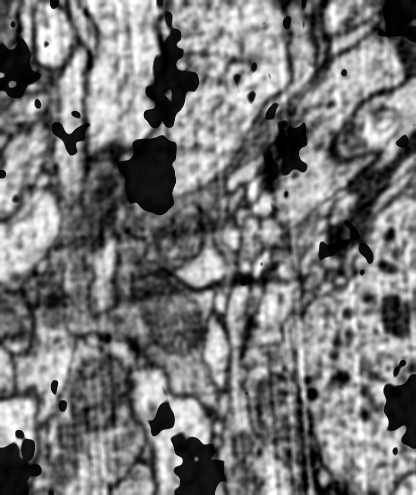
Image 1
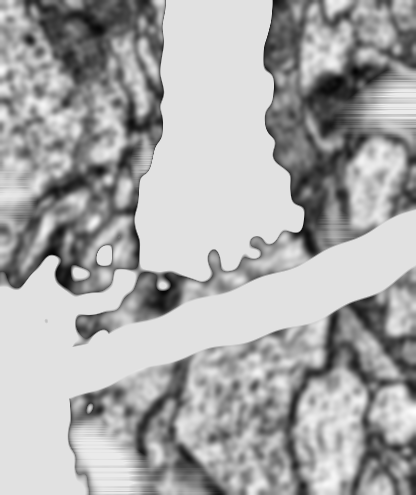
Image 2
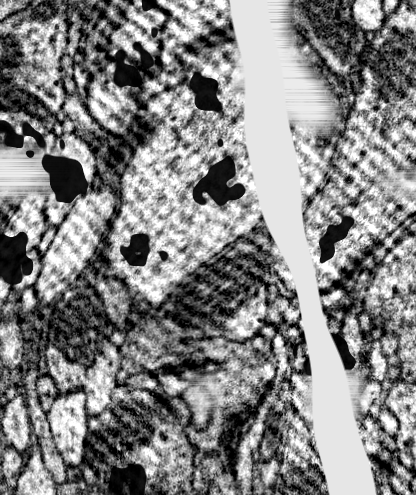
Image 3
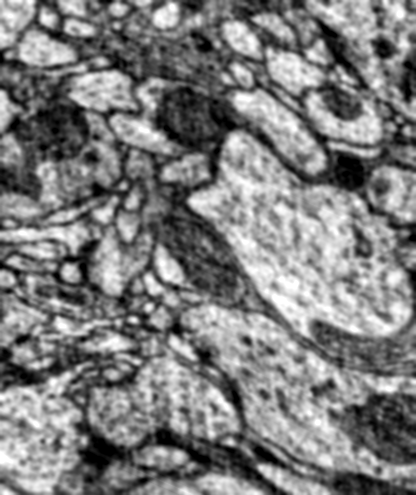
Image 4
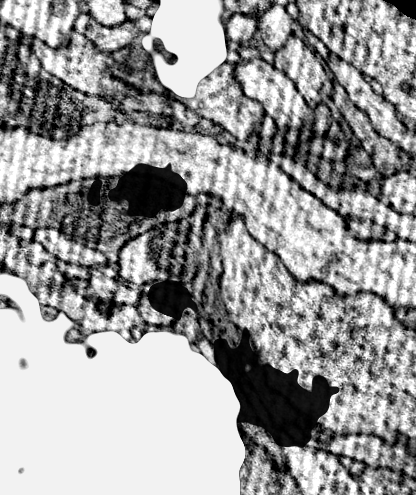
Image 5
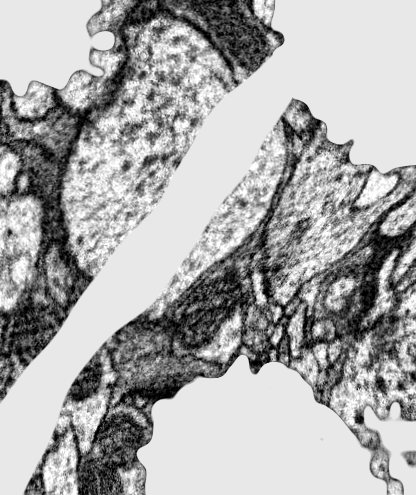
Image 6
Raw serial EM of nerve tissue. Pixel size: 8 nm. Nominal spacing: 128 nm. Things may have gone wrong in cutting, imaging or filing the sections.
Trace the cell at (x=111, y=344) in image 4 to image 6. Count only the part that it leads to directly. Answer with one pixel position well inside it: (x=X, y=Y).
(x=295, y=329)

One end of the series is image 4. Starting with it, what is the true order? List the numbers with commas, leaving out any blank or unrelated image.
4, 3, 6, 2, 1, 5

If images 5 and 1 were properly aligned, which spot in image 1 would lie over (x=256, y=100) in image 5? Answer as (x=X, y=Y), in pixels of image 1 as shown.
(x=10, y=213)

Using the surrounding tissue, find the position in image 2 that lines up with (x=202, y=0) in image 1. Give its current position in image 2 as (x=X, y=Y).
(x=271, y=480)

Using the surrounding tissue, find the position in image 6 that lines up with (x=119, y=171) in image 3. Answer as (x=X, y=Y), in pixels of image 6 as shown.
(x=54, y=155)

